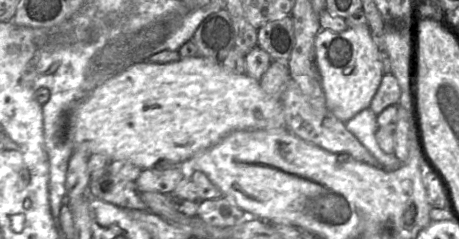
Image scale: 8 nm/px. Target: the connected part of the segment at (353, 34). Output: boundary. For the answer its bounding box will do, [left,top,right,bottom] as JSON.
[314,24,383,123]

